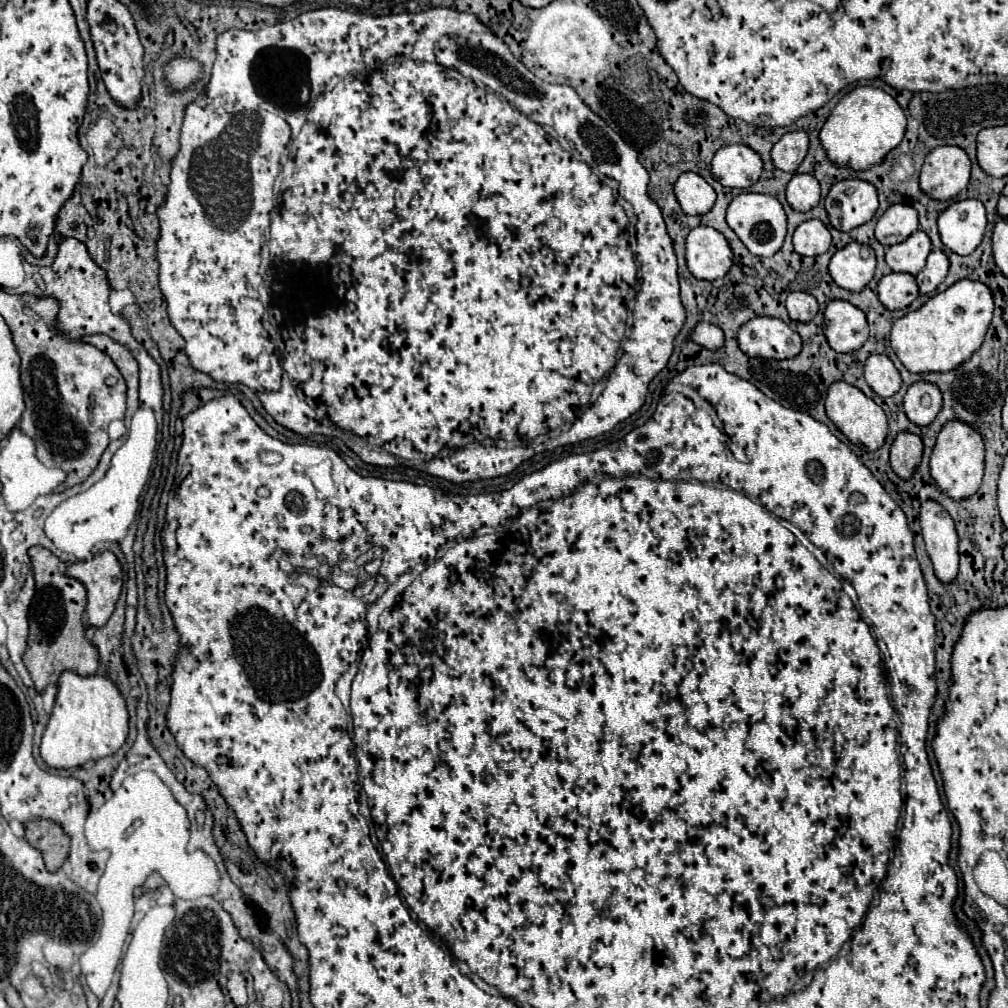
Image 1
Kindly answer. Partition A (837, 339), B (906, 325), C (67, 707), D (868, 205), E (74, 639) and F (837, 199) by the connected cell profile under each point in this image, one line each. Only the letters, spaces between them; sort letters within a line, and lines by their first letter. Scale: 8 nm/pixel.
A
B
C
D F
E

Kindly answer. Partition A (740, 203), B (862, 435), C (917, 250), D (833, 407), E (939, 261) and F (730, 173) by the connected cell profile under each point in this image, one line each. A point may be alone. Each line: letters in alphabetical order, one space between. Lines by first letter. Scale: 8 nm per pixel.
A
B D
C
E
F

